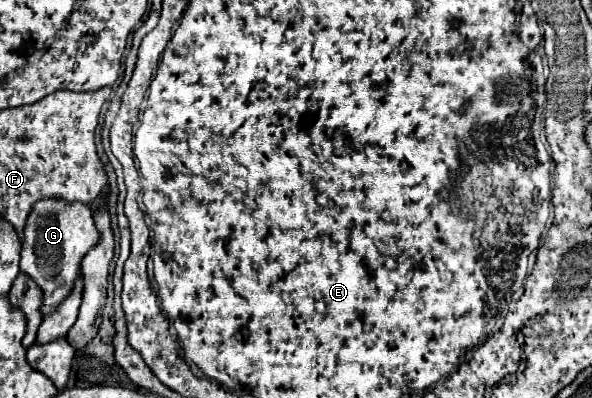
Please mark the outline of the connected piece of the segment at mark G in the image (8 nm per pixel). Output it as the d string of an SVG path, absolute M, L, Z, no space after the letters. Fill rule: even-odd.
M38 200L32 206L32 216L28 216L24 226L20 270L44 290L44 304L40 308L44 316L50 314L64 300L64 296L70 294L80 260L96 244L96 240L98 232L92 222L90 208L82 206L82 202Z

